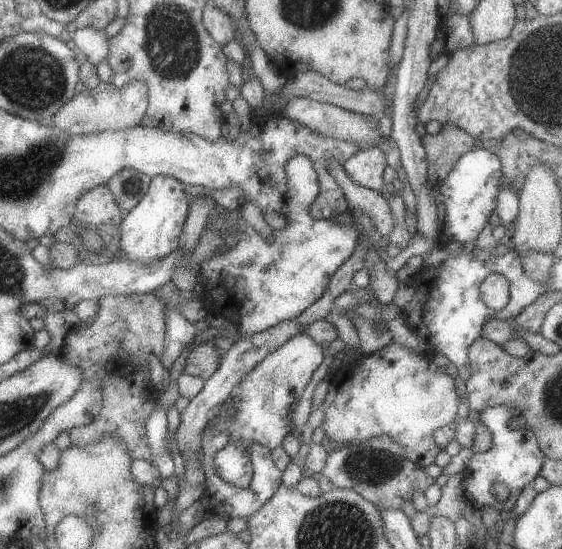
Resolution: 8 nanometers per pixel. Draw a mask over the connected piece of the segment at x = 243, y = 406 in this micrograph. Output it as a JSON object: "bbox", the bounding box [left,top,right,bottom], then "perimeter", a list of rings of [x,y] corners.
{"bbox":[229,333,326,450],"perimeter":[[[301,333],[273,351],[265,361],[261,361],[237,389],[234,397],[237,401],[233,403],[235,417],[233,423],[229,423],[231,434],[251,439],[267,449],[274,450],[283,445],[285,437],[291,433],[299,401],[313,373],[325,359],[325,348],[326,345],[317,343],[309,334]]]}

